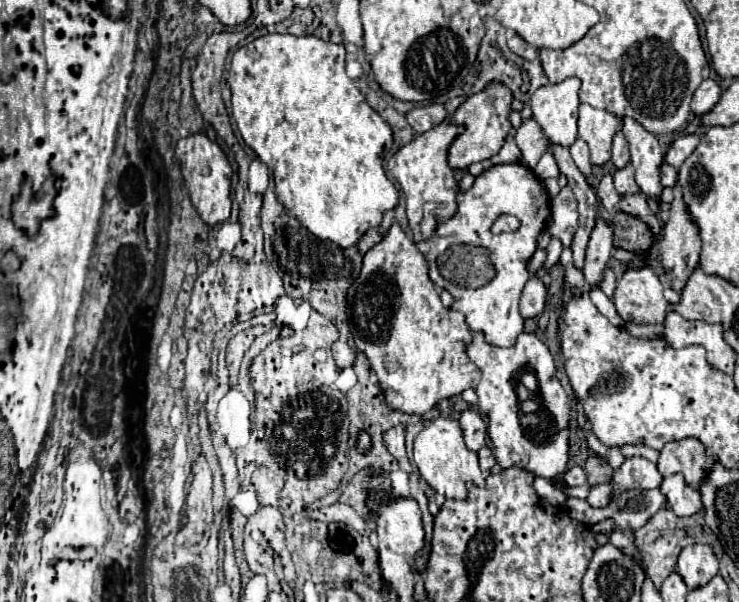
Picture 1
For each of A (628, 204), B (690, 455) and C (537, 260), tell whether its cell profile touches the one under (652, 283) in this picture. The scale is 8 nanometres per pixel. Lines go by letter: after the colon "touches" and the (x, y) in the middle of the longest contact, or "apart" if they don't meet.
A: apart
B: apart
C: apart

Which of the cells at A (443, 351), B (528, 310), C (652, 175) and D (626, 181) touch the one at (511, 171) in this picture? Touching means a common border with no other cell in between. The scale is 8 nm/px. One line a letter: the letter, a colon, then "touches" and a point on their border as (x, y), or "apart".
A: touches (464, 319)
B: touches (519, 300)
C: apart
D: apart

